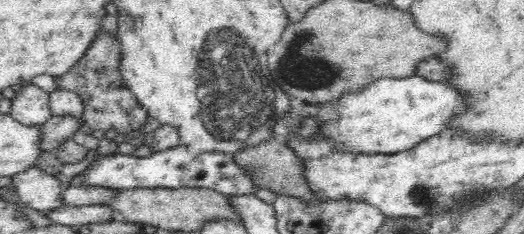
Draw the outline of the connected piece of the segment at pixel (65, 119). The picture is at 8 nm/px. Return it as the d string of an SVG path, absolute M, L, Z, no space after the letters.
M70 115L51 116L41 126L40 149L43 151L56 151L57 147L66 140L72 139L78 128L83 124L83 117Z

